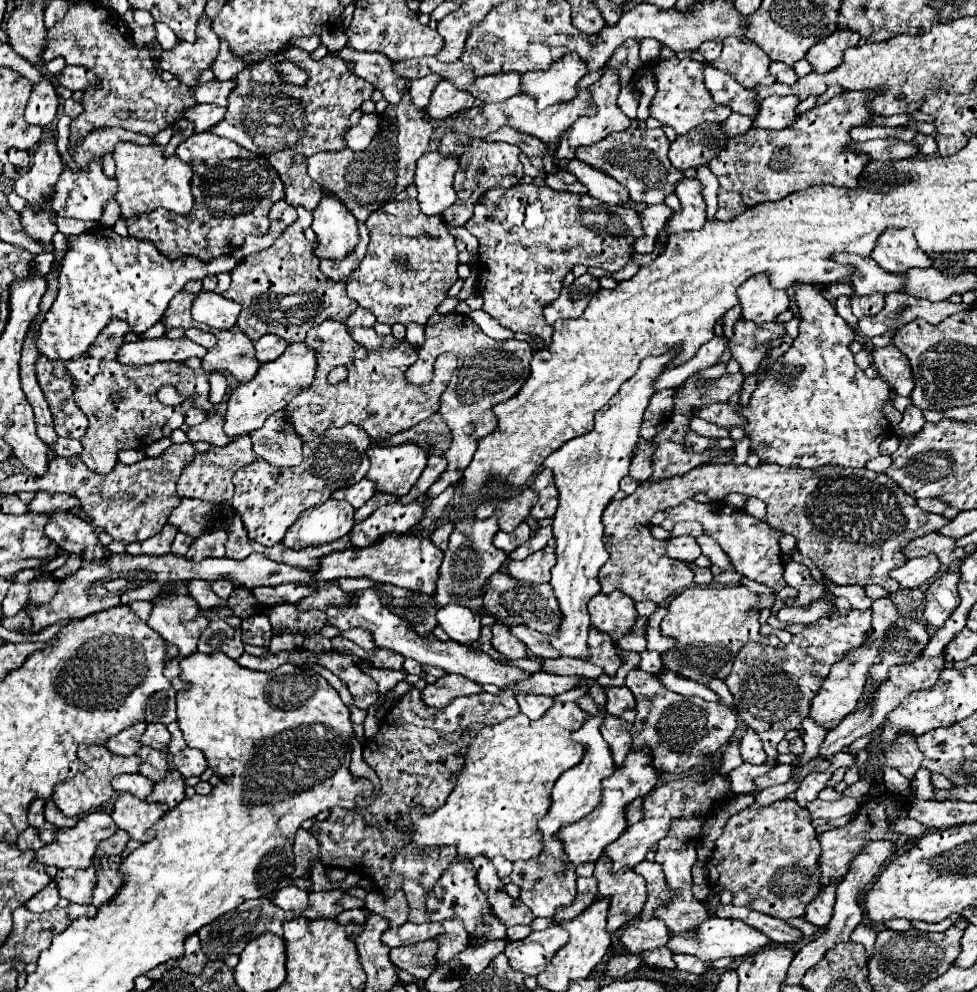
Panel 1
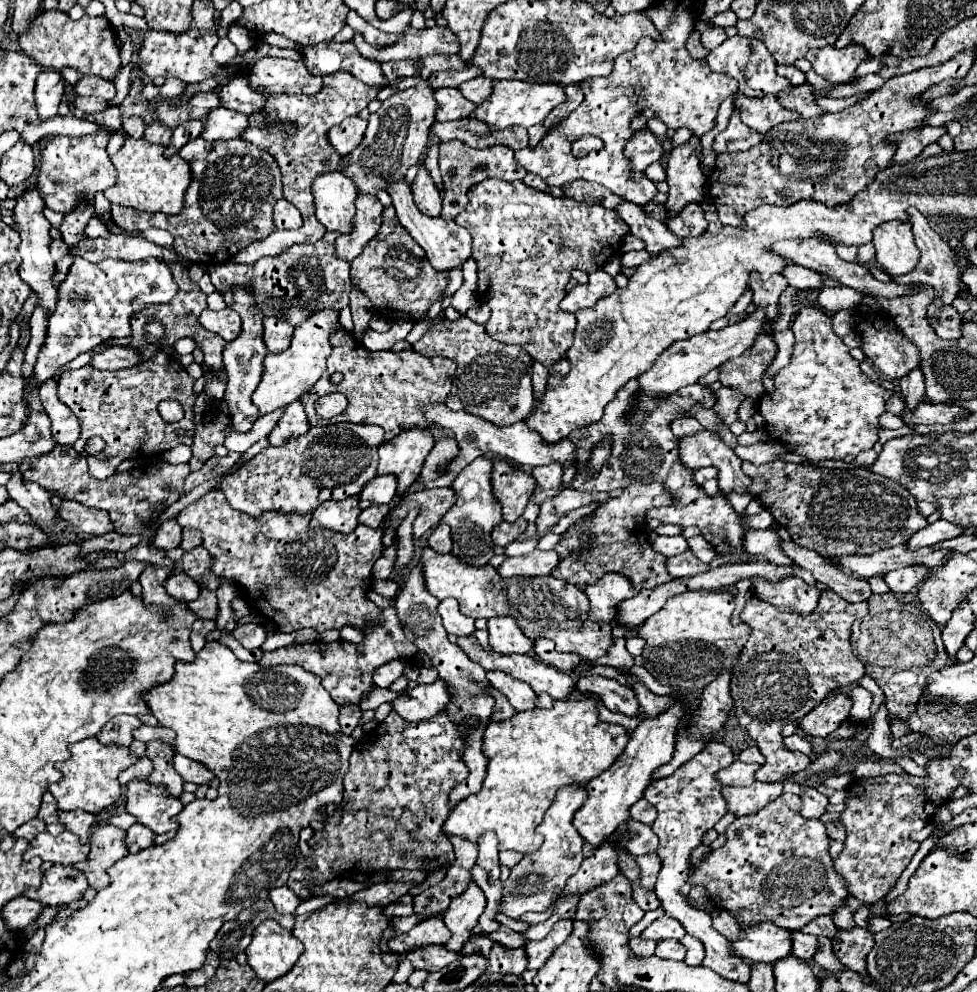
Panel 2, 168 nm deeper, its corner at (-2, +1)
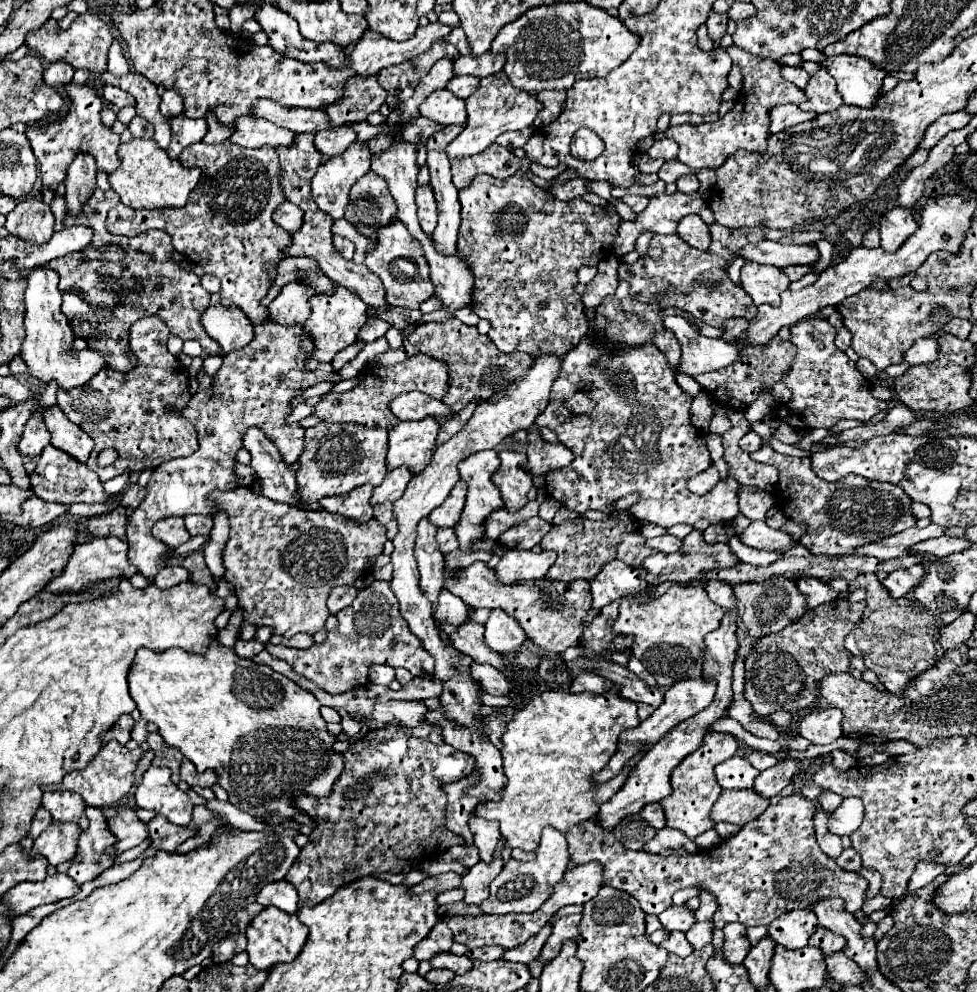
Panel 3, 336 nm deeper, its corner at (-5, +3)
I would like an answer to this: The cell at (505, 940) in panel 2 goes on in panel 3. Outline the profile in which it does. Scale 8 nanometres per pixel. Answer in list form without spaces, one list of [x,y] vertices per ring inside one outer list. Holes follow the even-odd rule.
[[[481,947],[481,949],[473,949],[473,951],[467,951],[465,955],[467,955],[469,959],[495,961],[495,959],[499,959],[503,953],[505,953],[505,949],[501,949],[501,947]]]

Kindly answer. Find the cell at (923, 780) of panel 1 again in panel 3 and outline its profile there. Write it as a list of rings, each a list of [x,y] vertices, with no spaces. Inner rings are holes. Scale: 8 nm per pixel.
[[[893,741],[893,743],[887,743],[885,747],[883,747],[883,751],[887,753],[887,755],[891,755],[891,757],[897,757],[897,755],[903,755],[903,753],[911,753],[911,751],[915,751],[917,747],[915,745],[909,745],[909,743],[905,743],[905,741]]]

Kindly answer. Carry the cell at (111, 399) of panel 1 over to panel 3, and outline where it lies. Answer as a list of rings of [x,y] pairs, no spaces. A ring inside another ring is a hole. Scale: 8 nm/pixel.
[[[143,317],[131,327],[129,347],[139,359],[139,365],[133,371],[117,373],[101,369],[87,385],[71,391],[57,391],[59,409],[95,441],[87,467],[95,471],[101,481],[131,471],[155,469],[169,459],[187,457],[199,447],[195,427],[181,415],[183,407],[191,399],[187,369],[183,369],[178,358],[167,351],[167,339],[169,329],[159,317]],[[109,447],[117,451],[117,461],[109,467],[99,467],[97,457]]]

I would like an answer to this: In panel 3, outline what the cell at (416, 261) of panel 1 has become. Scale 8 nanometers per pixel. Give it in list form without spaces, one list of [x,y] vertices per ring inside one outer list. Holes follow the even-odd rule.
[[[401,221],[381,227],[381,231],[377,233],[377,247],[373,249],[373,253],[369,253],[365,265],[383,281],[387,303],[393,307],[399,305],[419,309],[419,305],[433,295],[433,283],[429,281],[429,263],[421,251],[421,245],[409,235],[405,223]]]

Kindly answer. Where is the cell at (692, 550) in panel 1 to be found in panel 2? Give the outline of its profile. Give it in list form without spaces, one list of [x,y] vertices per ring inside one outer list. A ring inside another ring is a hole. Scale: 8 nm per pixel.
[[[676,535],[676,537],[656,537],[656,541],[652,543],[654,551],[662,553],[664,557],[674,557],[674,555],[680,555],[684,551],[688,551],[688,543],[682,535]]]

